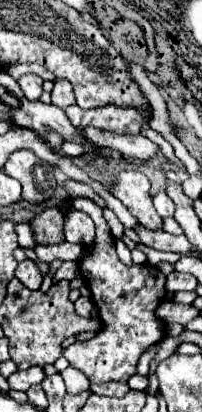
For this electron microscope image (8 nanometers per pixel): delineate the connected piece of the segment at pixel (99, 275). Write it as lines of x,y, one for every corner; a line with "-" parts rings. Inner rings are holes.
71,198
69,204
71,210
89,214
97,226
95,252
87,254
87,258
79,262
79,268
87,280
93,302
99,308
103,328
95,338
87,342
75,342
63,348
63,356
69,360
71,366
81,370
95,384
109,380
127,382
135,374
139,356
165,336
165,324
155,316
155,308
167,296
165,274
151,264
125,266
115,252
115,240
107,228
107,222
103,220
101,208
87,198

